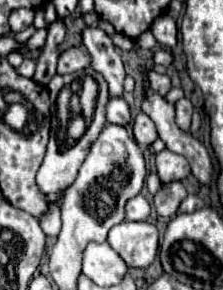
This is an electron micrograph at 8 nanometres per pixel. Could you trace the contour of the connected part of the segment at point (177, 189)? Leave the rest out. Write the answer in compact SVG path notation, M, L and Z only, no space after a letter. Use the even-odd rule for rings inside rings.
M165 183L157 193L155 193L155 211L161 217L173 217L179 209L179 203L187 197L187 189L179 183Z

